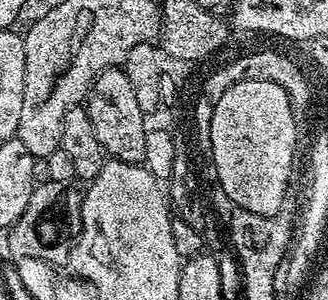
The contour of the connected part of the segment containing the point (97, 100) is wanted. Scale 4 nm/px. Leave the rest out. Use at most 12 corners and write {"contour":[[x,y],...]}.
{"contour":[[124,70],[93,82],[87,110],[106,156],[145,159],[145,112]]}

